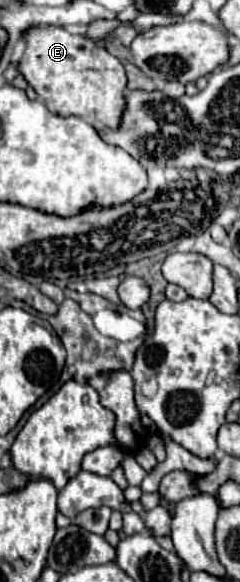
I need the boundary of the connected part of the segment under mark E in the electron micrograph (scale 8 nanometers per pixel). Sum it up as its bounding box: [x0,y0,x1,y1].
[18,26,126,128]

